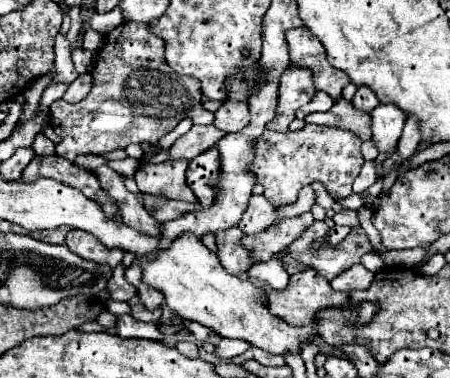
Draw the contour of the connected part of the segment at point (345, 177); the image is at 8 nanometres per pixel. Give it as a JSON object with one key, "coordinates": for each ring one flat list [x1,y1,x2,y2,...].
{"coordinates":[[306,124,302,130,286,134,264,130,256,140,256,158,250,170,256,174,258,182,264,186,264,196,274,202,274,206,292,204,300,188,314,180,320,180,332,198,346,198,352,194,352,182,364,164,360,146,362,140,342,128]]}

